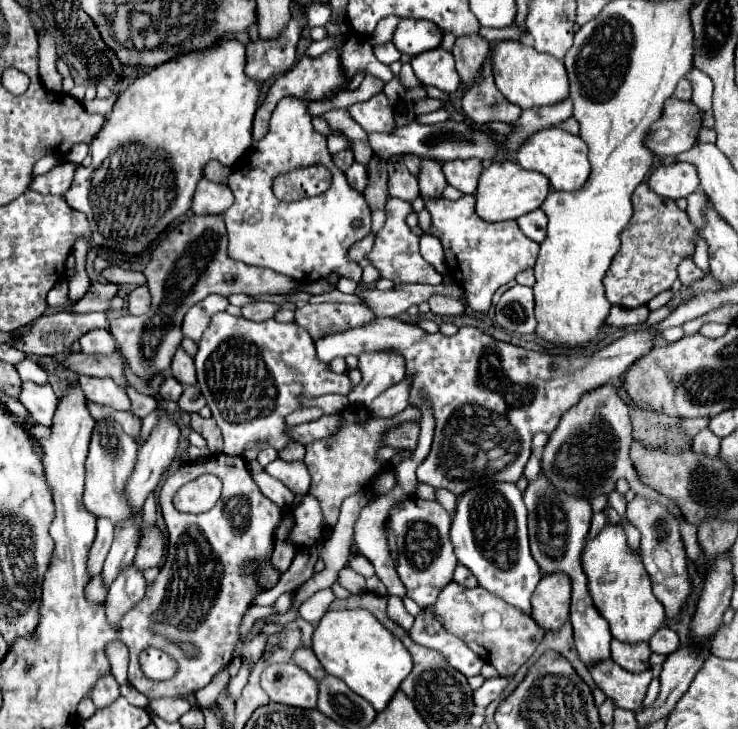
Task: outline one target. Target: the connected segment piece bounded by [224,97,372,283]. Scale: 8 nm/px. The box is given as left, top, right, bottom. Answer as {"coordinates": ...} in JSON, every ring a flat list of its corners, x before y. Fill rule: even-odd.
{"coordinates":[[282,99,272,113,268,135,262,141,252,143,252,149,240,159,230,175,228,187,232,187,236,201,224,213,230,239,228,253,236,261,274,269,298,283,318,281,330,273,360,283,362,267,348,259,348,249,370,233,370,207,364,195,352,189,346,175,334,167,326,137,314,131,306,105,308,101,302,99],[310,165,324,165,332,173,328,191,298,203,278,201,272,193,274,179,282,173],[354,219,362,221,360,229,352,227]]}

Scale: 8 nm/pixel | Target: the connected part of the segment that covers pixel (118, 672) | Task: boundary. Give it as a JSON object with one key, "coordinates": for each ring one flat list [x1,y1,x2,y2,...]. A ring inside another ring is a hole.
{"coordinates":[[108,643,108,661,112,665,112,675,116,677,118,685,126,683,126,669,128,669,128,647,122,643]]}

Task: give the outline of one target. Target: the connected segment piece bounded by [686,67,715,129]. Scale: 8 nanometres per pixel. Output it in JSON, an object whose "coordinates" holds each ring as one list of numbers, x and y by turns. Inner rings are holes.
{"coordinates":[[693,68,687,75,692,85,691,101,704,110,703,127,707,129,715,128,715,120,712,110,713,82,711,78,697,68]]}

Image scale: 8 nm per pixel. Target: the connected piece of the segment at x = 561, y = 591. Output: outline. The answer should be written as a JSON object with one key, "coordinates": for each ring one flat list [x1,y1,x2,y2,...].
{"coordinates":[[564,573,544,575,532,593,532,619,542,629,560,629,570,617,570,581]]}

